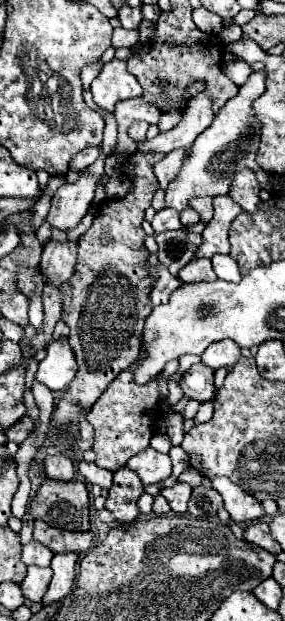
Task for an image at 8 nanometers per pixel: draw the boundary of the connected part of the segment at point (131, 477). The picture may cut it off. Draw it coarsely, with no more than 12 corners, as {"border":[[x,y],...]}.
{"border":[[123,466],[113,474],[105,508],[117,522],[139,516],[145,486]]}

